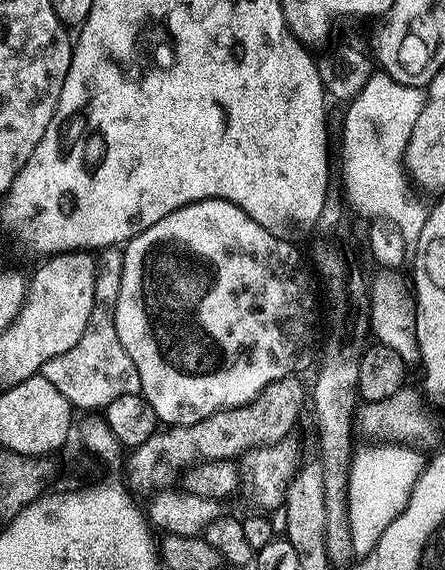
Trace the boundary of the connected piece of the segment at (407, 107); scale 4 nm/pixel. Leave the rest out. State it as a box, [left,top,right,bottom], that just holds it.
[340,71,428,243]

